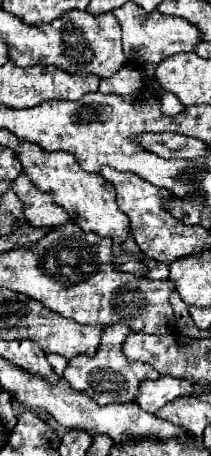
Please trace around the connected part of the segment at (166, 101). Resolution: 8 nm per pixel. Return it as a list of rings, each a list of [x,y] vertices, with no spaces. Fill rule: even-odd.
[[[171,93],[161,95],[159,101],[161,101],[161,111],[163,111],[165,115],[177,115],[177,113],[181,113],[181,109],[183,109],[183,105],[181,105],[181,103],[177,101],[177,97],[173,97]]]

